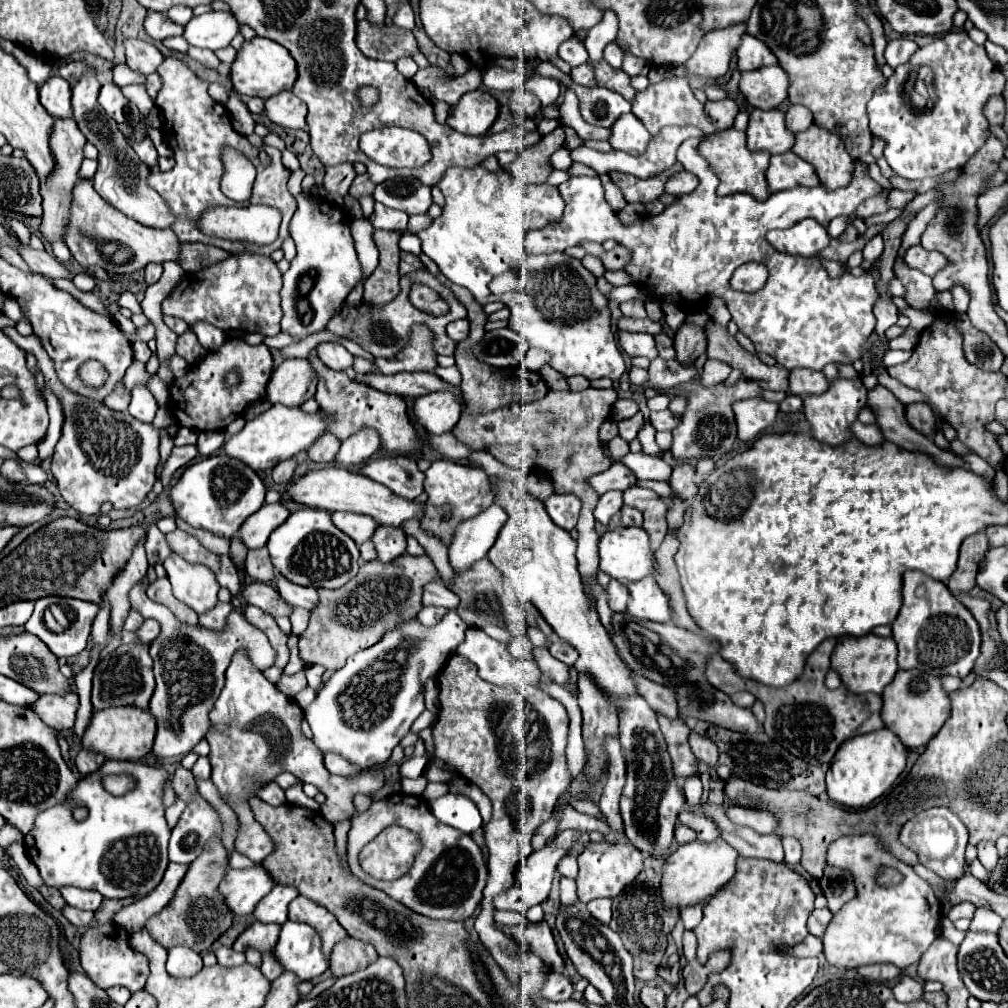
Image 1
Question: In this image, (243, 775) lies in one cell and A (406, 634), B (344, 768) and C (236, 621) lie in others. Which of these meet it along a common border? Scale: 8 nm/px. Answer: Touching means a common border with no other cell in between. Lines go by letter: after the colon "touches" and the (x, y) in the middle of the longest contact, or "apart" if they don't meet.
A: touches (317, 746)
B: touches (328, 770)
C: touches (225, 680)

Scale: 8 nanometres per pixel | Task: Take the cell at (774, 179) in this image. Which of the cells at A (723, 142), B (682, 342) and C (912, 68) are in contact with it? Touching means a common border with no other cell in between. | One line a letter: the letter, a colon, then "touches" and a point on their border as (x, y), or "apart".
A: touches (765, 175)
B: apart
C: apart

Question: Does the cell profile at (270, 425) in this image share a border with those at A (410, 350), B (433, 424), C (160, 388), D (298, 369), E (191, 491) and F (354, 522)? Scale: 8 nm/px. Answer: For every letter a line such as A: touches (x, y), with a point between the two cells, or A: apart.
A: apart
B: apart
C: apart
D: touches (286, 405)
E: touches (240, 462)
F: apart

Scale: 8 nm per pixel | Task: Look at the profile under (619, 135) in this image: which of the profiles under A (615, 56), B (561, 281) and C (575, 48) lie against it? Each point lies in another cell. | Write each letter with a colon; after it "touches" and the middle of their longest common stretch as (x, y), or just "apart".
A: apart
B: apart
C: apart

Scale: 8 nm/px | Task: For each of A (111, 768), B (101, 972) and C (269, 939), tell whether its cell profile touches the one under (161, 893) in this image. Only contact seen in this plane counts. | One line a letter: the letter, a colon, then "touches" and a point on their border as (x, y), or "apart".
A: touches (156, 885)
B: touches (122, 927)
C: apart

